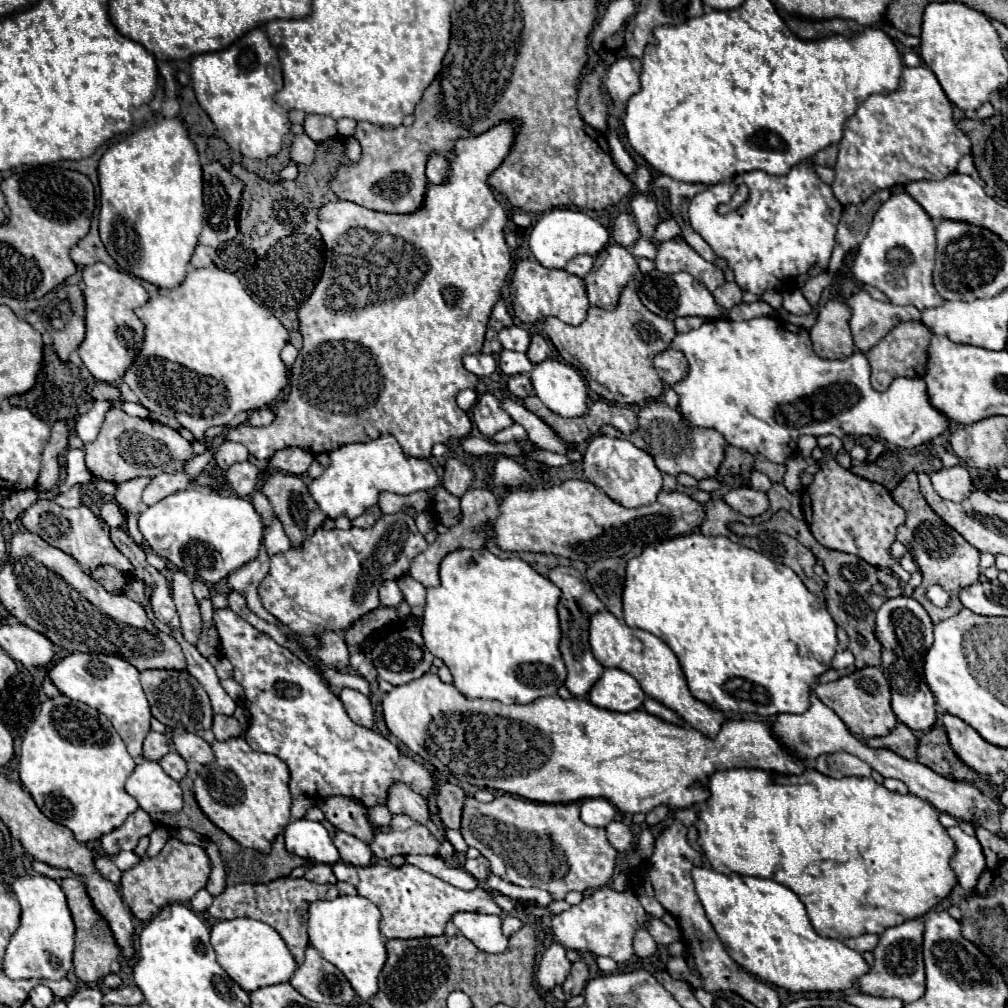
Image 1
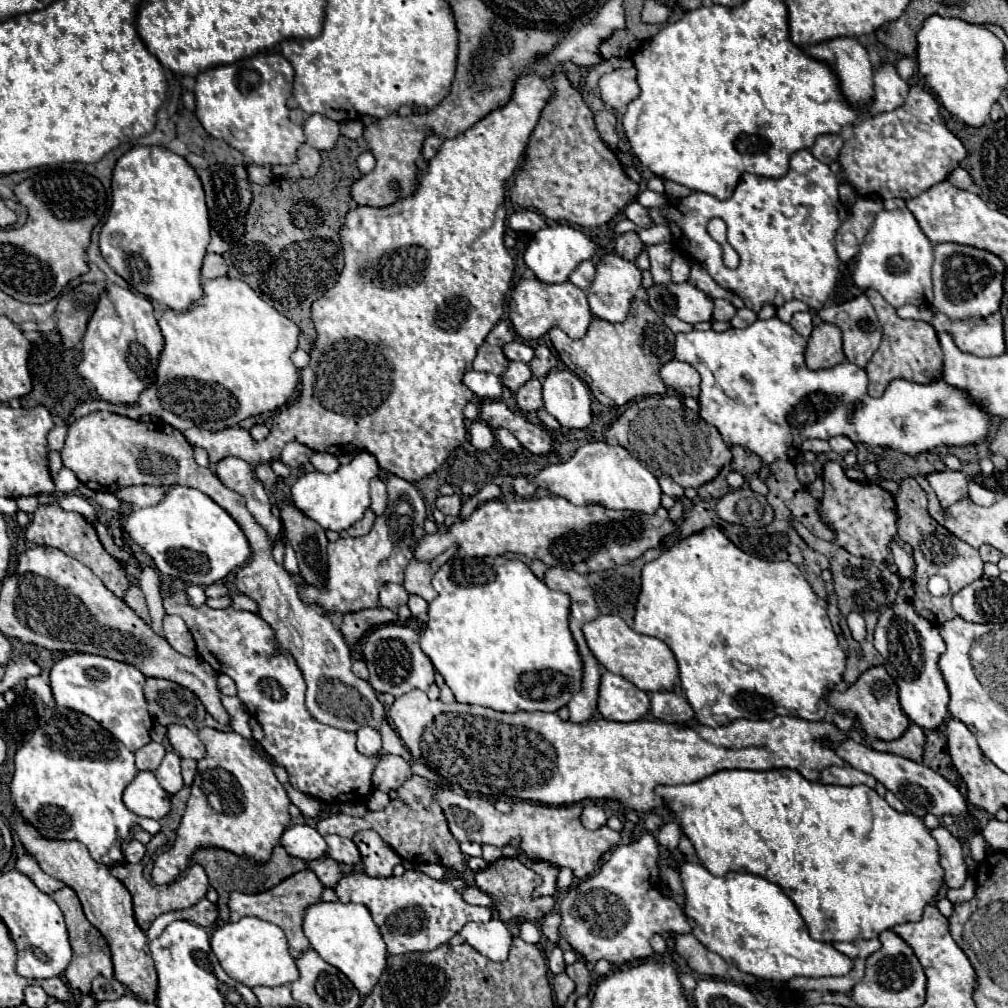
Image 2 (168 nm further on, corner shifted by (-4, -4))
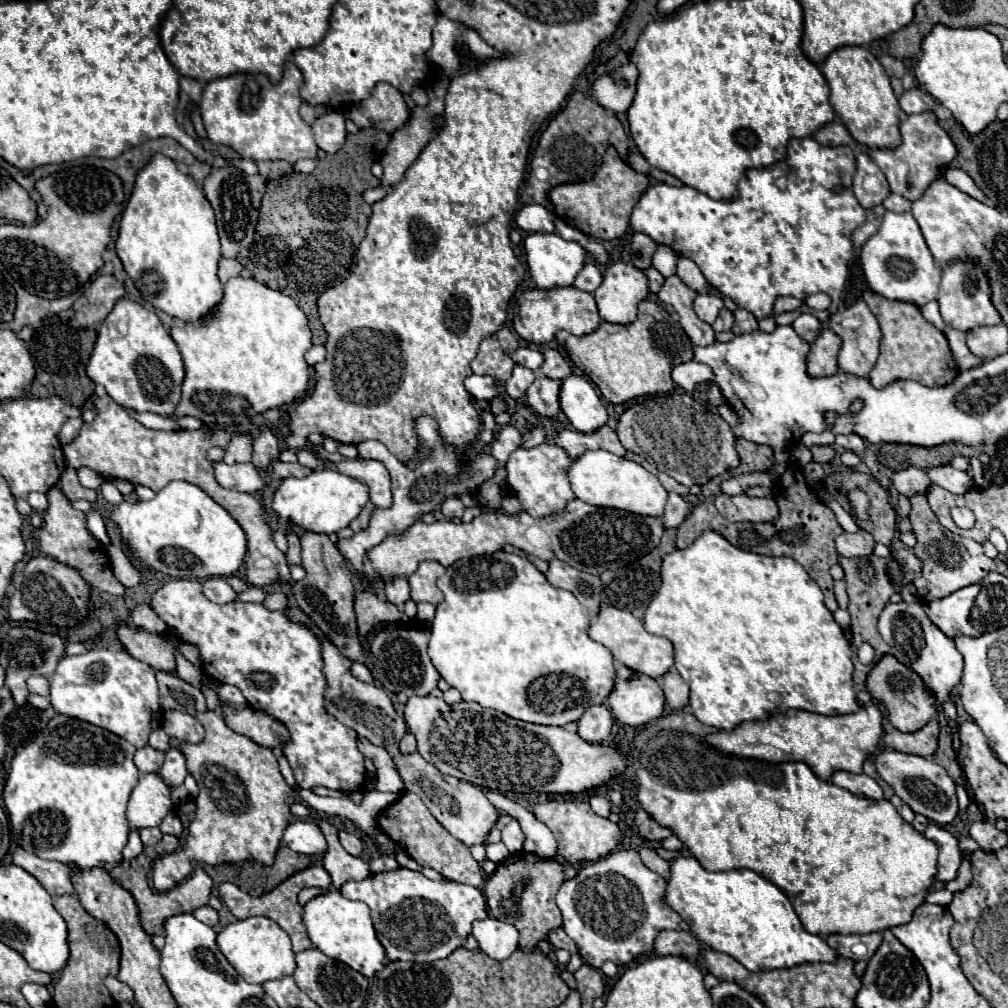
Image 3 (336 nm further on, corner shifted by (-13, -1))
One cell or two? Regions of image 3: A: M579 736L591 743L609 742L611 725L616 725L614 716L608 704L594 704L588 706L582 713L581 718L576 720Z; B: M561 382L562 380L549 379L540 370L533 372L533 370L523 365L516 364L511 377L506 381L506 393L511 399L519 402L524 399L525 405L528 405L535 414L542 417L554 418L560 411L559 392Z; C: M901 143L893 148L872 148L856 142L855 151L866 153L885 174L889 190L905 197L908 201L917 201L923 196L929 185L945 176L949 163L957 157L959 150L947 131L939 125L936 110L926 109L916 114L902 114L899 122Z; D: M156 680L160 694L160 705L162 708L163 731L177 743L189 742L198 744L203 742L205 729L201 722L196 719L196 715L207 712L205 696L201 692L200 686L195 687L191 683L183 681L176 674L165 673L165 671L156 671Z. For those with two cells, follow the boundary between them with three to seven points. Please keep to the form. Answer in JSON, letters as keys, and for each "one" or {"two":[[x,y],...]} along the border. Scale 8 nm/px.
{"A":"one","B":{"two":[[536,372],[534,379],[525,391],[524,399]]},"C":"one","D":{"two":[[162,712],[179,709],[195,716]]}}

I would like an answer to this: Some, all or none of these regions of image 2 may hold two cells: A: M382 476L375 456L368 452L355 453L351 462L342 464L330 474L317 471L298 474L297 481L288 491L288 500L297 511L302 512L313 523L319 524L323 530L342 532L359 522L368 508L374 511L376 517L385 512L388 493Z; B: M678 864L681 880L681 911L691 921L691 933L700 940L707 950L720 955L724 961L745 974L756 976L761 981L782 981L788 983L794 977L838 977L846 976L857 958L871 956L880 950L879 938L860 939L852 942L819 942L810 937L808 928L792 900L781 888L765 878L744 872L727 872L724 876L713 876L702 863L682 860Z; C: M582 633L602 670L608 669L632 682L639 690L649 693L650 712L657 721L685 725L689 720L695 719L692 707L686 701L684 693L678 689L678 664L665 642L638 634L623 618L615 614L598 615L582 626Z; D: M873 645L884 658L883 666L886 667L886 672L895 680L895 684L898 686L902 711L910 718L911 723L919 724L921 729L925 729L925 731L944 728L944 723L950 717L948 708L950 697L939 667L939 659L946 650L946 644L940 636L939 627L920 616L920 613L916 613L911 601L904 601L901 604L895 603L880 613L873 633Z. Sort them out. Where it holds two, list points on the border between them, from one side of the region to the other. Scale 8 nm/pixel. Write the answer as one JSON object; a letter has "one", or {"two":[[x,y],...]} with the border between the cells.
{"A":{"two":[[381,477],[374,477],[368,484],[369,507]]},"B":{"two":[[831,943],[836,950],[853,960]]},"C":{"two":[[677,688],[661,689],[649,693]]},"D":"one"}

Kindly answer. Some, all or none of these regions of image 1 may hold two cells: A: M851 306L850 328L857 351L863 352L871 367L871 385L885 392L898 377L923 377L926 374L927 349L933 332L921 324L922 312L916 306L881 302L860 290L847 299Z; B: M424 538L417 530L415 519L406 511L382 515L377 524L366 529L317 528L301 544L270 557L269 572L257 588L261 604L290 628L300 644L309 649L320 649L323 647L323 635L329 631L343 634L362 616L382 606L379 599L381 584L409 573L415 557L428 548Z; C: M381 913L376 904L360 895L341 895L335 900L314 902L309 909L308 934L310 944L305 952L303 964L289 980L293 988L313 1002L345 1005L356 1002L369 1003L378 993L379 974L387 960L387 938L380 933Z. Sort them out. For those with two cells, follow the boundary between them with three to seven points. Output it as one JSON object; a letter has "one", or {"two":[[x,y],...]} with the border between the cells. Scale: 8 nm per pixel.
{"A":{"two":[[920,323],[918,321],[898,323],[864,352]]},"B":"one","C":{"two":[[310,944],[344,976],[357,997]]}}

